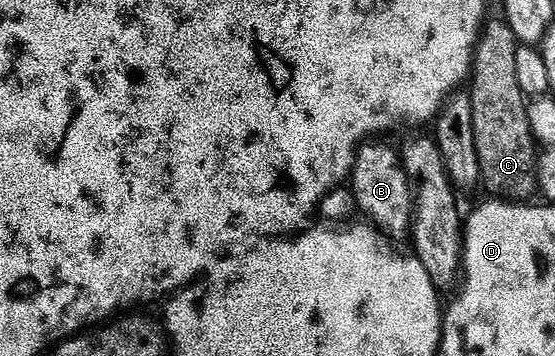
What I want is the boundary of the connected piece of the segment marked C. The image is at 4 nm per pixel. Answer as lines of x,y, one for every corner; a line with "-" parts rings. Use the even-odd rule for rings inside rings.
490,20
482,30
482,35
474,50
473,69
471,72
471,89
469,99
472,109
472,128
474,130
475,151
479,158
482,188
486,188
490,196
511,201
529,201
538,192
537,143
533,137
528,121
527,99
519,89
516,76
515,53
519,44
514,31
504,20

